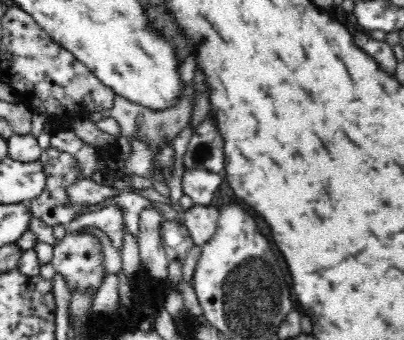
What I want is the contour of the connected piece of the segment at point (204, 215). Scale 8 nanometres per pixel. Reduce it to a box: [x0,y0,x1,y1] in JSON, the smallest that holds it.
[181,205,219,246]

